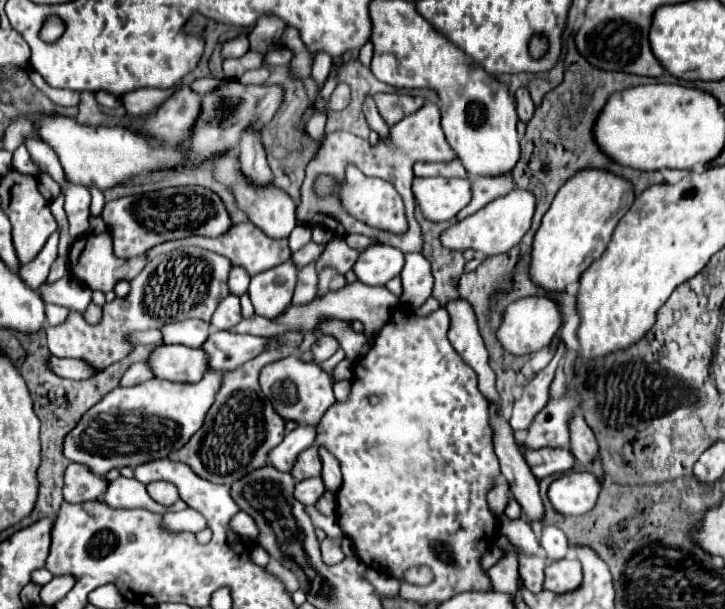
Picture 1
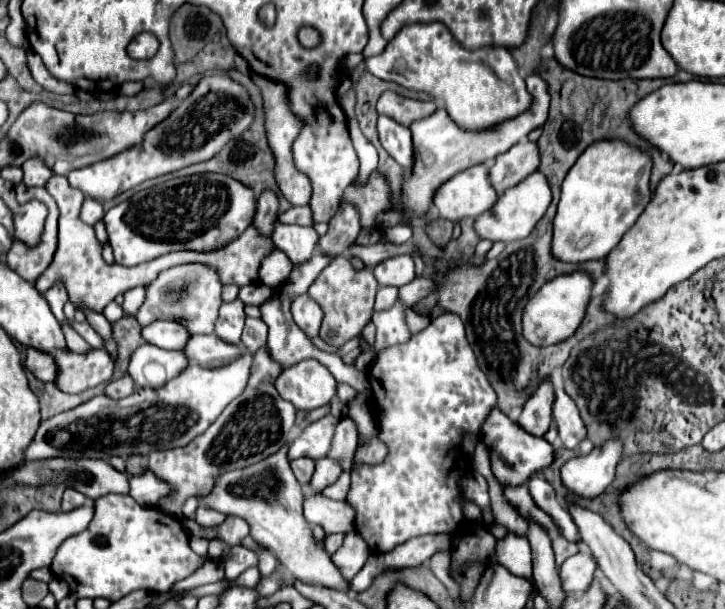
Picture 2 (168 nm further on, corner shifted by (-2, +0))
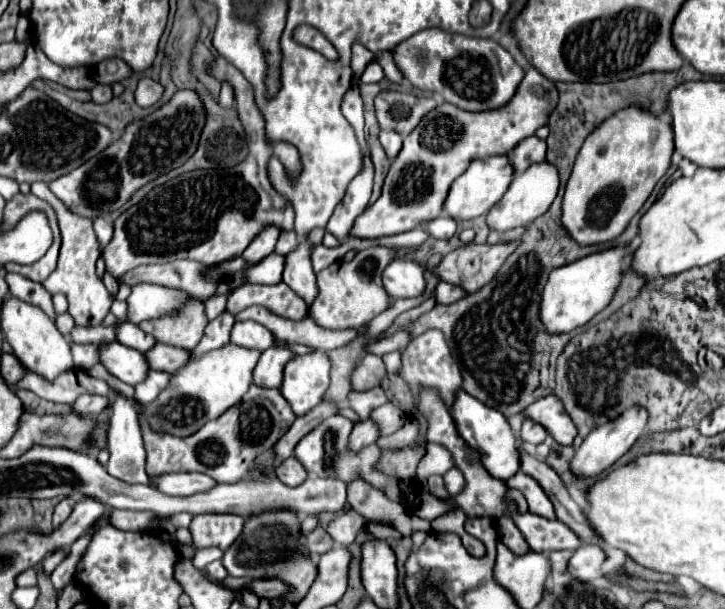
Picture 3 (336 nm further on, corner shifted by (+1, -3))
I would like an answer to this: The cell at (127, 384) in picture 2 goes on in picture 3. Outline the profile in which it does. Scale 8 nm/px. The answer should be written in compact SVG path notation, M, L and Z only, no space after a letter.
M83 394L81 398L77 398L77 400L73 402L73 412L75 412L77 416L95 416L95 414L99 414L107 404L109 404L109 398L105 398L105 396Z

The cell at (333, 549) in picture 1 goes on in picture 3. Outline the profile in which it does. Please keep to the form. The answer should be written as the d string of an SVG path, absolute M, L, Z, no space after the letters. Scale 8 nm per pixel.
M347 510L345 514L335 516L335 518L327 524L327 532L329 532L329 536L331 536L335 542L347 546L347 544L351 544L351 542L355 540L355 536L359 534L359 530L363 528L361 524L365 526L367 520L365 520L361 514L357 514L355 510Z

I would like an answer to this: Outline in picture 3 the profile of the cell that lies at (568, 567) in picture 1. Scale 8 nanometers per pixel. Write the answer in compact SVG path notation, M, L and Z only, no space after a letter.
M583 544L581 548L575 550L575 554L569 560L569 572L571 576L583 580L583 582L591 582L597 580L599 576L603 576L603 562L605 562L607 554L601 546L595 544Z

